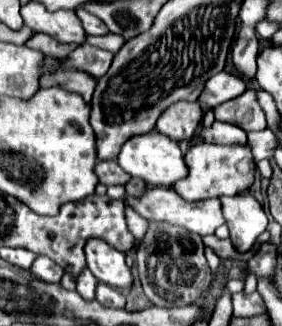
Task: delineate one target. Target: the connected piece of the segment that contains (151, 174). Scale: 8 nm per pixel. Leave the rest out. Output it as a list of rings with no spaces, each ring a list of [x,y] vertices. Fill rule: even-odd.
[[[150,131],[148,135],[136,135],[128,139],[128,143],[124,143],[118,155],[118,163],[126,173],[144,179],[150,187],[172,187],[178,179],[188,175],[188,167],[184,163],[184,155],[180,151],[178,141],[172,141],[166,135],[160,135],[158,131]]]

